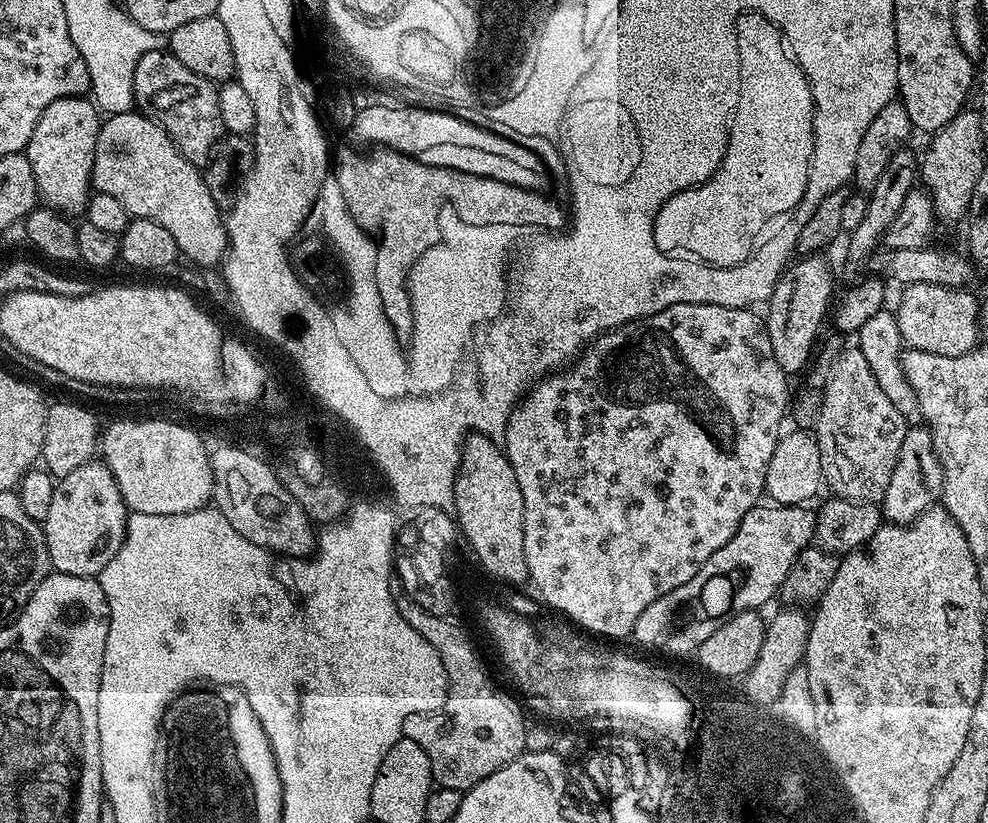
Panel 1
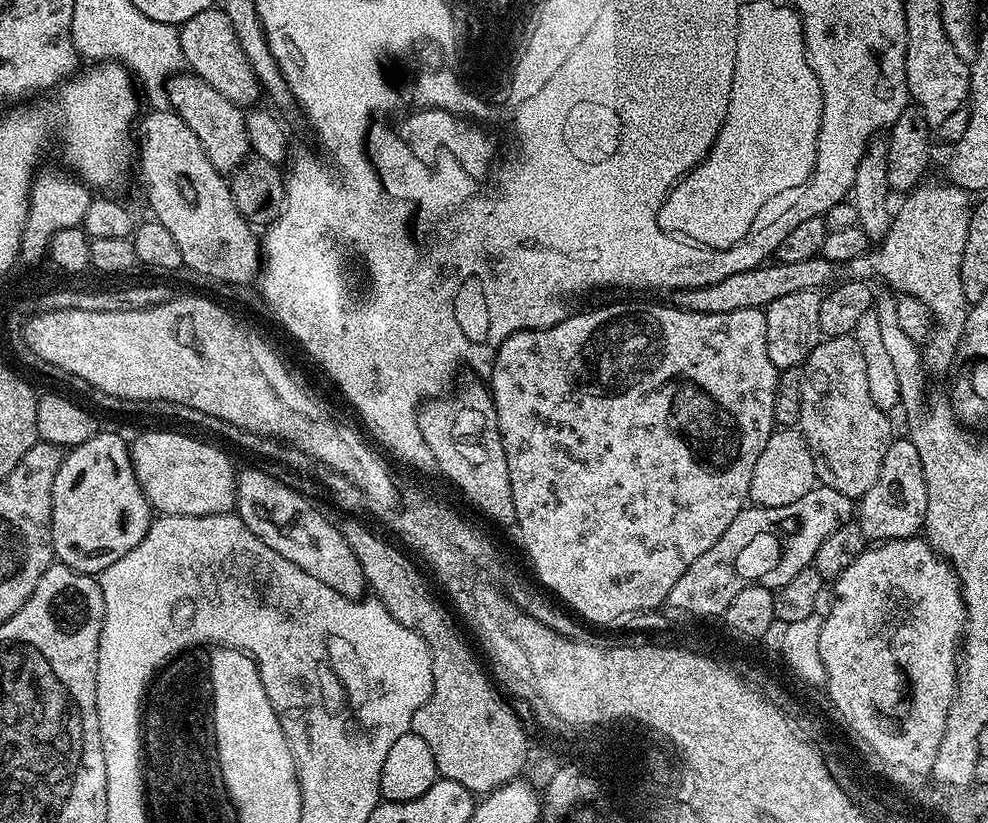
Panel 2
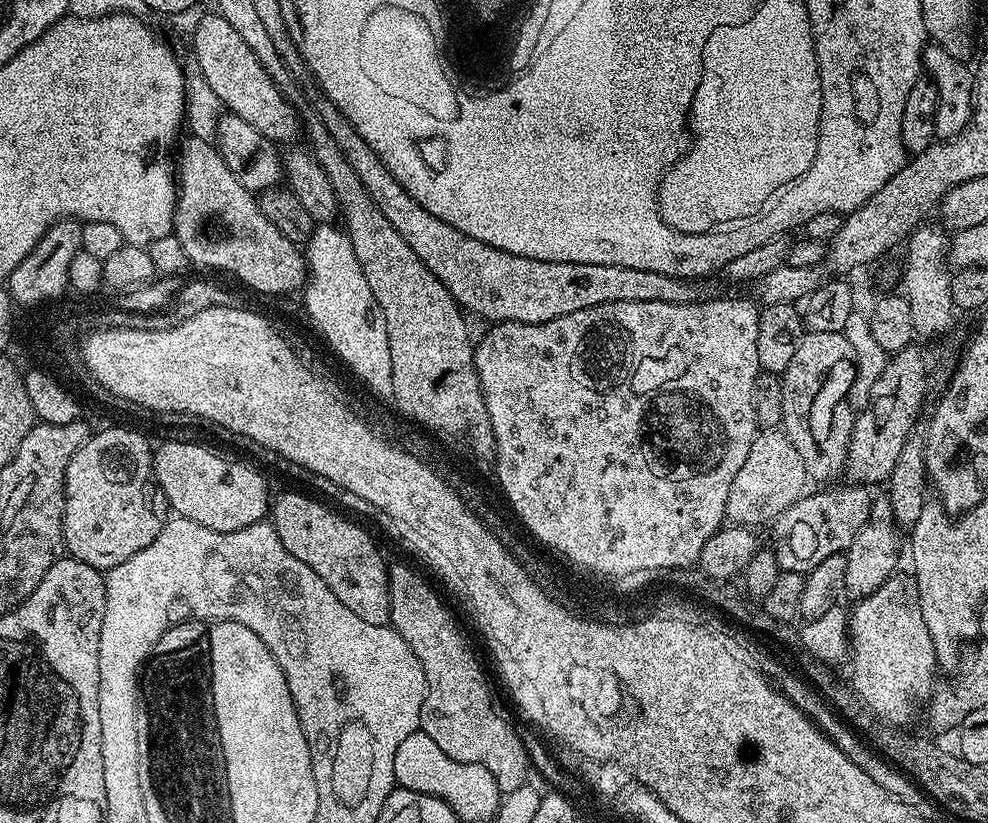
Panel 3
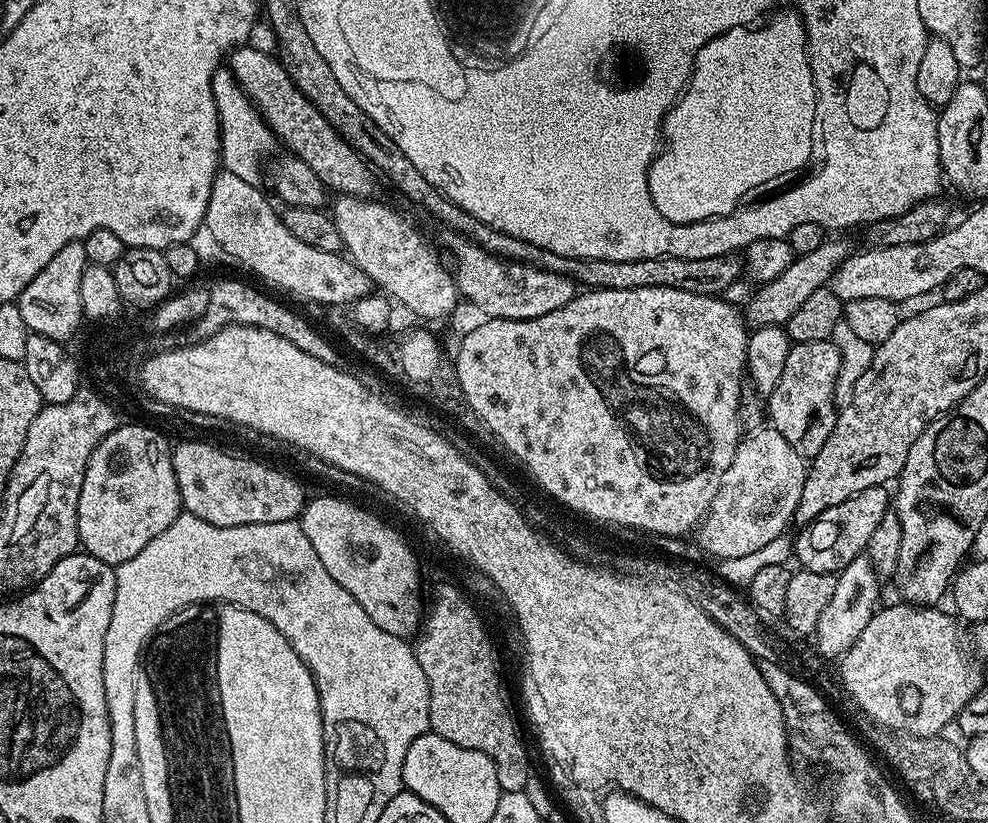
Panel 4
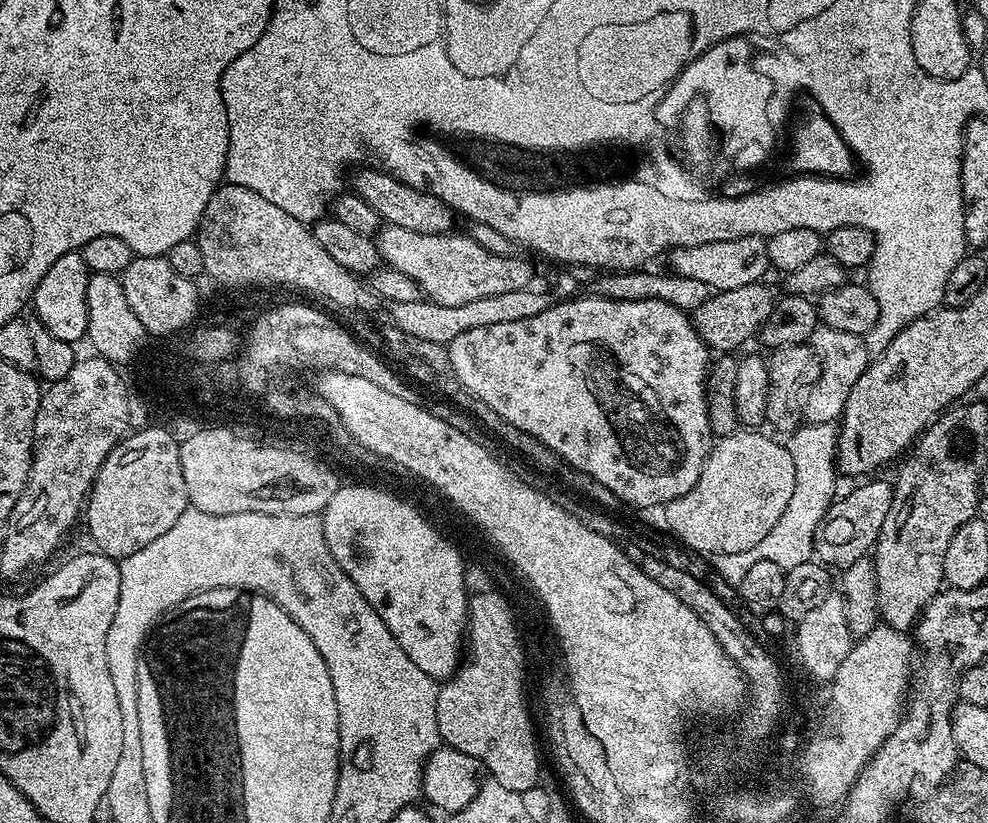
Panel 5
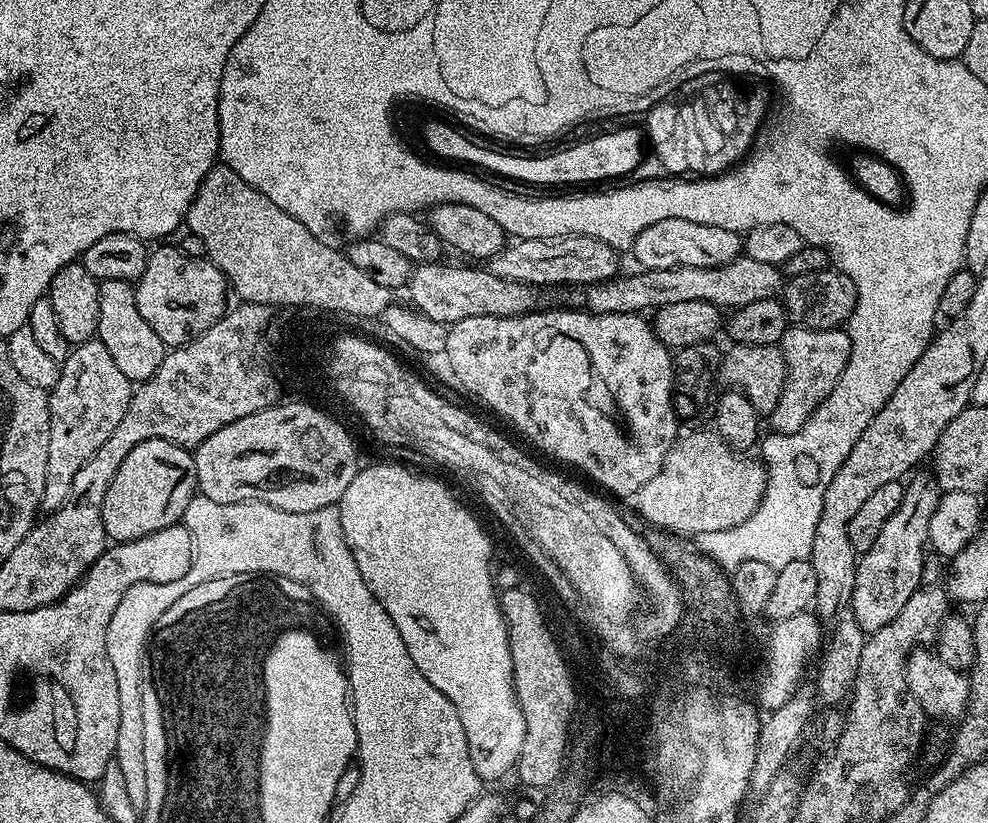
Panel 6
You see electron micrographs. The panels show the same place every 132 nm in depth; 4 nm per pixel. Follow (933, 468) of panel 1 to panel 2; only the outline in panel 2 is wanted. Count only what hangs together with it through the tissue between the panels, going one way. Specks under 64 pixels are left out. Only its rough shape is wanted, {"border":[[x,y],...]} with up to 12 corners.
{"border":[[893,439],[858,500],[865,541],[910,540],[926,518],[922,458]]}

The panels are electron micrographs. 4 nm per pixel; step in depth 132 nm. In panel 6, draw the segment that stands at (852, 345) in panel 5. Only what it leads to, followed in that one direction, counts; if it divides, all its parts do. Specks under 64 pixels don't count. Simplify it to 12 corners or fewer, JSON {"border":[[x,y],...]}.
{"border":[[790,326],[770,423],[794,434],[850,358],[843,327]]}

